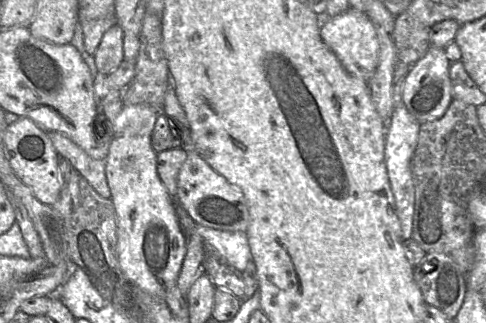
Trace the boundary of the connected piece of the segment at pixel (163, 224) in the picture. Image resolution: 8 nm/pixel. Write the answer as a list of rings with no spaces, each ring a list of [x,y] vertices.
[[[146,104],[129,105],[129,106],[124,106],[122,108],[122,111],[119,113],[119,115],[116,117],[116,119],[113,122],[112,140],[109,146],[107,158],[105,160],[105,174],[106,174],[107,183],[111,193],[110,199],[112,200],[114,204],[114,208],[116,212],[116,220],[117,220],[116,253],[117,253],[117,259],[118,259],[120,269],[122,273],[124,274],[124,276],[128,278],[136,286],[138,286],[141,290],[154,296],[165,297],[166,289],[177,284],[177,279],[181,271],[184,258],[186,256],[187,248],[186,248],[185,233],[182,231],[179,218],[177,215],[177,210],[176,210],[177,202],[175,198],[169,194],[168,190],[166,189],[164,183],[160,179],[157,172],[157,153],[152,147],[151,136],[152,136],[152,131],[154,129],[156,119],[159,114],[160,112],[157,109]]]

